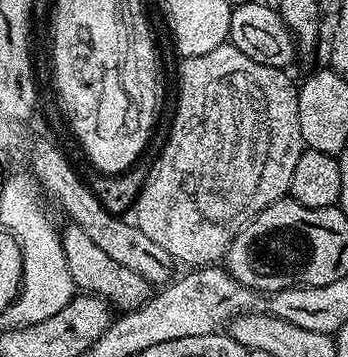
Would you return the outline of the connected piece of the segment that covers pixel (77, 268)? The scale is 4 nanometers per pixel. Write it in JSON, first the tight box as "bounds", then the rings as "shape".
{"bounds":[60,224,151,312],"shape":[[[72,224],[66,225],[66,227],[66,230],[60,231],[63,256],[67,260],[67,272],[71,272],[71,280],[78,291],[95,294],[121,312],[137,310],[148,301],[151,287],[147,280],[143,280],[143,276],[139,276],[135,272],[131,272],[131,268],[123,268],[123,264],[111,260],[111,256],[107,256],[107,252],[101,251],[96,246],[95,240],[91,240],[91,236],[87,236],[87,232],[83,232],[83,228]]]}

